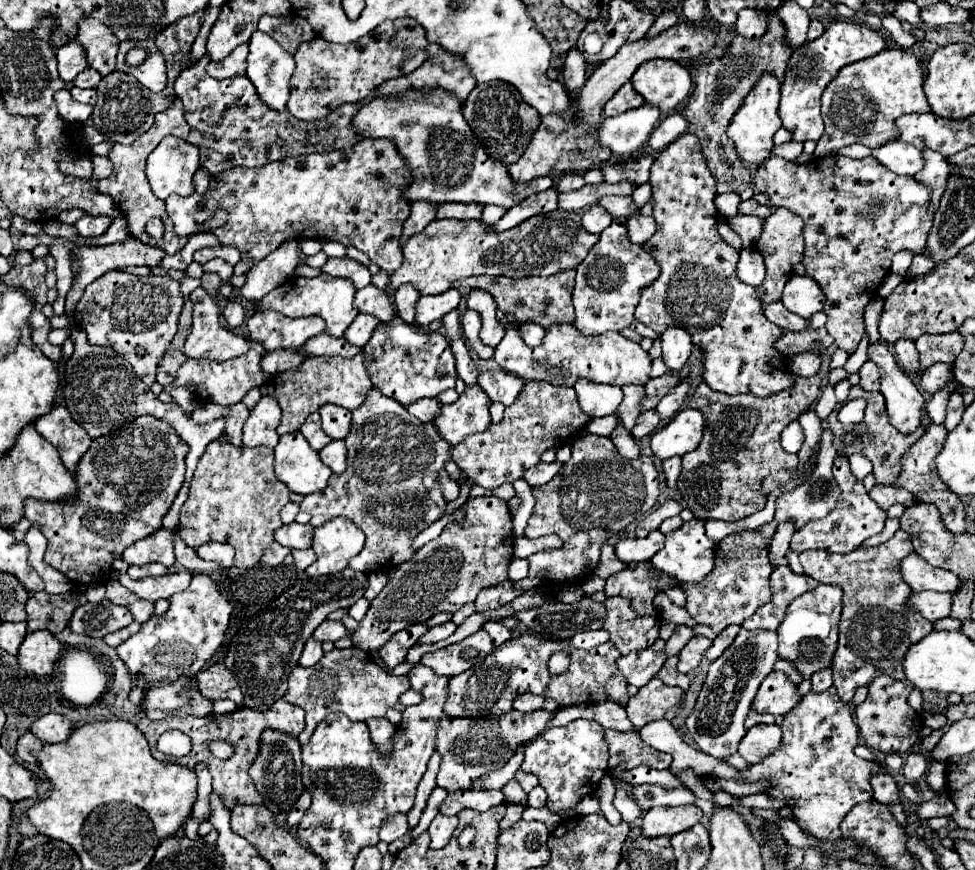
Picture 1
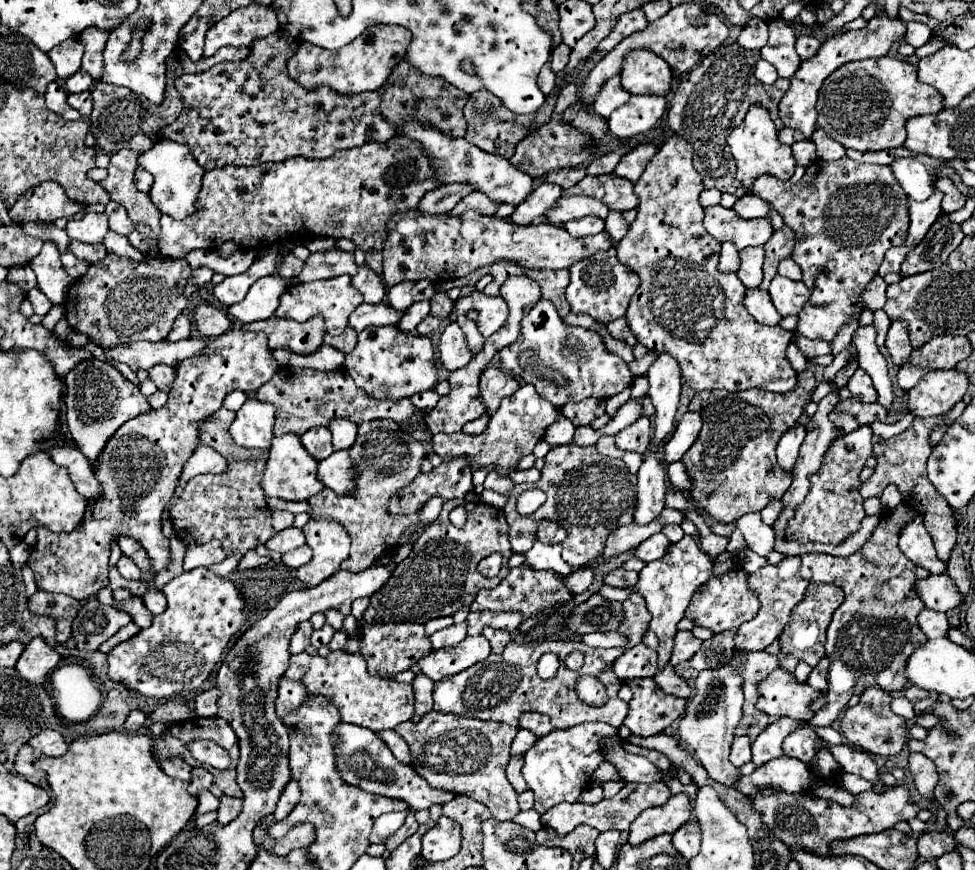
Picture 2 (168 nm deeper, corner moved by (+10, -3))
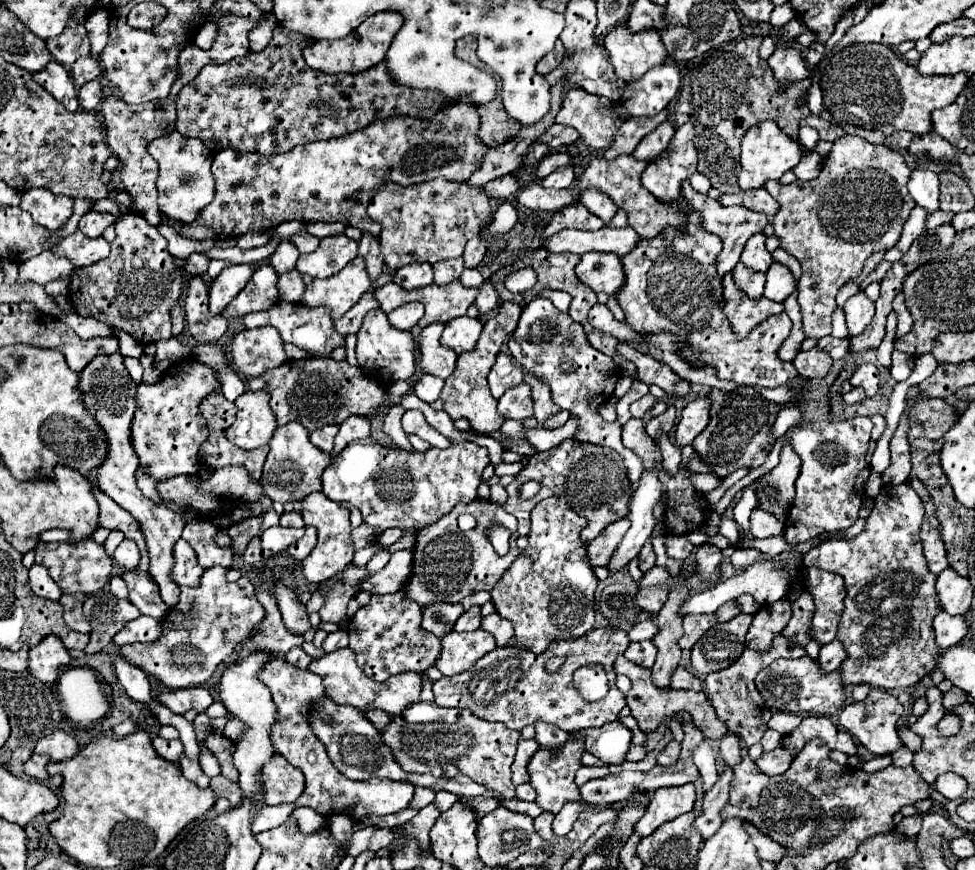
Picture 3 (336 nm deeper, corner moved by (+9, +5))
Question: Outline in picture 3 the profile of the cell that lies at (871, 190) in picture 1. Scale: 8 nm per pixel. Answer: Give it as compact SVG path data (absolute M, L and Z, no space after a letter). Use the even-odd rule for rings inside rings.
M845 135L833 143L815 179L791 185L773 179L765 183L765 189L779 203L779 211L773 217L775 235L781 239L781 247L797 257L803 267L797 285L797 303L807 337L821 339L831 333L831 315L837 309L835 297L839 289L861 275L863 263L871 253L891 249L899 241L903 223L915 207L907 191L909 173L911 169L899 153L871 145L863 137Z

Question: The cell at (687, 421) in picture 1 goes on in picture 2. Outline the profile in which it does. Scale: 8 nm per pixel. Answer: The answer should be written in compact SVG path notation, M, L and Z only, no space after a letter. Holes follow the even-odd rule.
M688 411L688 413L680 419L680 423L678 423L674 435L670 437L670 441L664 445L664 461L666 461L666 463L680 461L682 455L684 455L684 453L692 447L692 443L696 441L696 437L698 437L698 433L700 433L700 427L702 427L700 413Z

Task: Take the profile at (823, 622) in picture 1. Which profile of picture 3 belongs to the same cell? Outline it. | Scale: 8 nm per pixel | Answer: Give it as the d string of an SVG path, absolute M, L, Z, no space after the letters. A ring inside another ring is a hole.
M805 567L805 587L813 595L815 603L815 615L811 619L809 635L819 645L827 645L835 639L837 623L843 611L845 599L843 577L815 567Z

